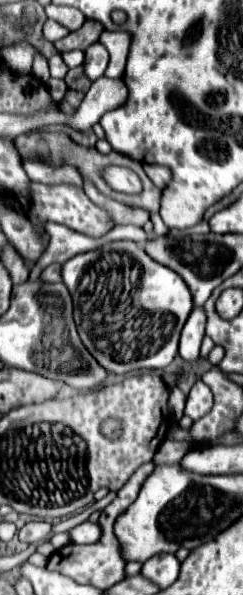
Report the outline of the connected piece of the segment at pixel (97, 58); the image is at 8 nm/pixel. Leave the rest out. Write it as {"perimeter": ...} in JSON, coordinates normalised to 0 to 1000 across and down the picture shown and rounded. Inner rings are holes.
{"perimeter":[[[412,71],[379,74],[379,77],[354,84],[354,101],[346,101],[354,131],[362,131],[370,138],[420,131],[436,111],[444,111],[444,87],[436,87],[436,81],[428,81]]]}

